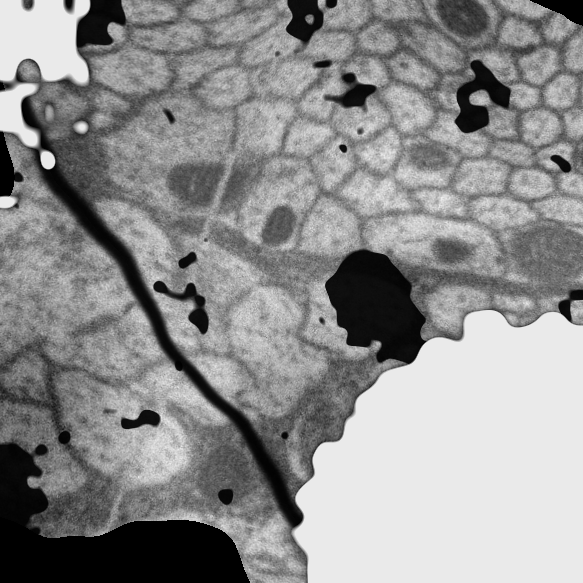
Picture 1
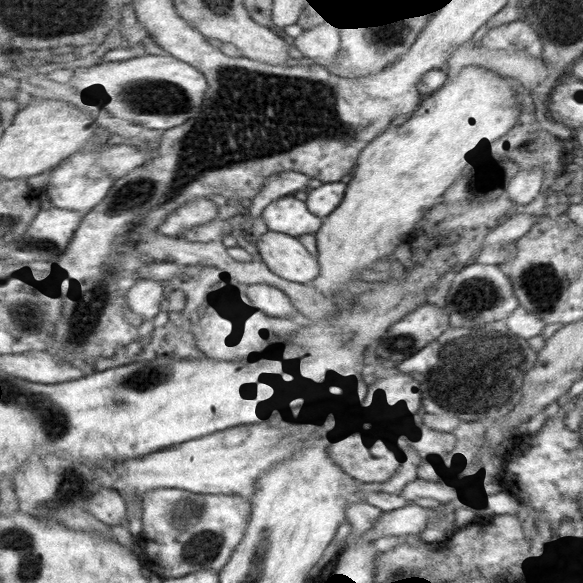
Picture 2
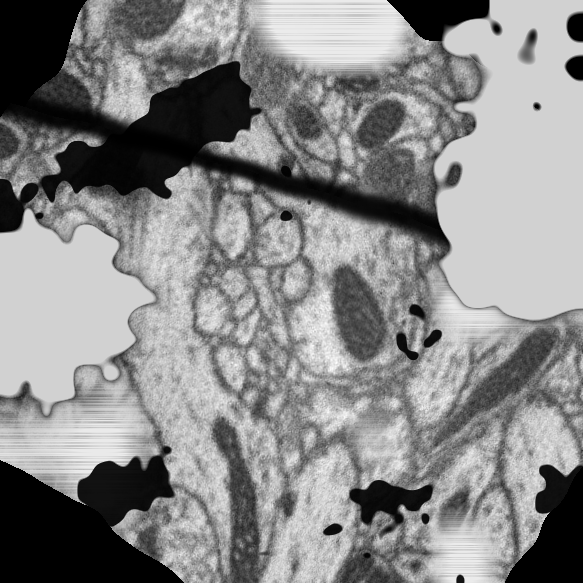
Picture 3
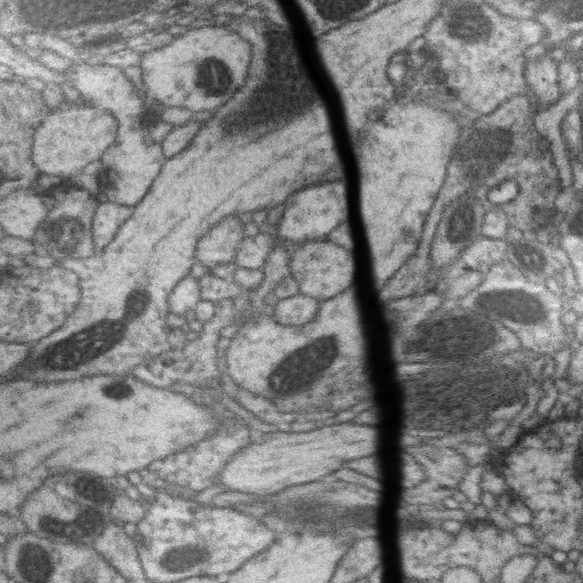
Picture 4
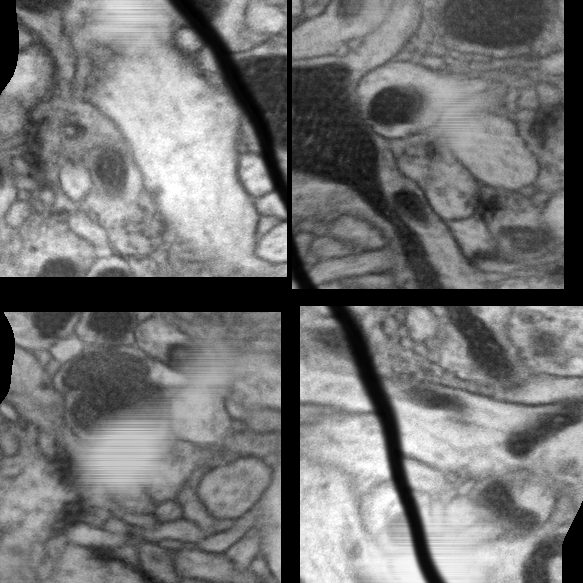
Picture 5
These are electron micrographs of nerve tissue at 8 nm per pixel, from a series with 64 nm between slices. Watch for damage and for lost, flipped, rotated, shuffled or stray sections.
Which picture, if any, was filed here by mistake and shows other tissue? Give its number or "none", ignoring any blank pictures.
1

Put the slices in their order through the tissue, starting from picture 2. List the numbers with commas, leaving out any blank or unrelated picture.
2, 5, 4, 3

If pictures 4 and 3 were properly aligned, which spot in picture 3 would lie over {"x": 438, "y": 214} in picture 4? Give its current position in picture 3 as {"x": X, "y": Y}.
{"x": 283, "y": 132}

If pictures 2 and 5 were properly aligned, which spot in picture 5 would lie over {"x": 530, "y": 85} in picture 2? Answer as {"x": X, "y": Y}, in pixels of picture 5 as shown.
{"x": 77, "y": 56}

